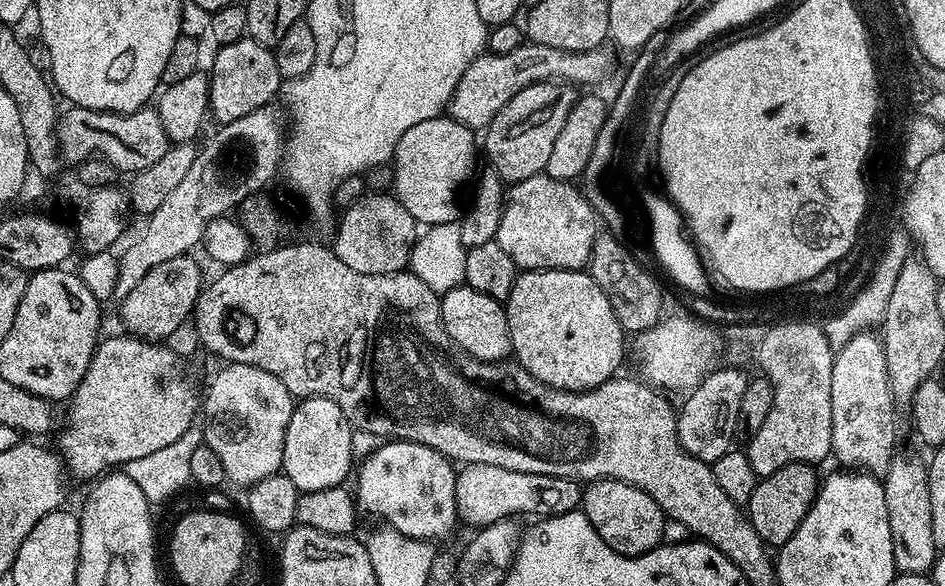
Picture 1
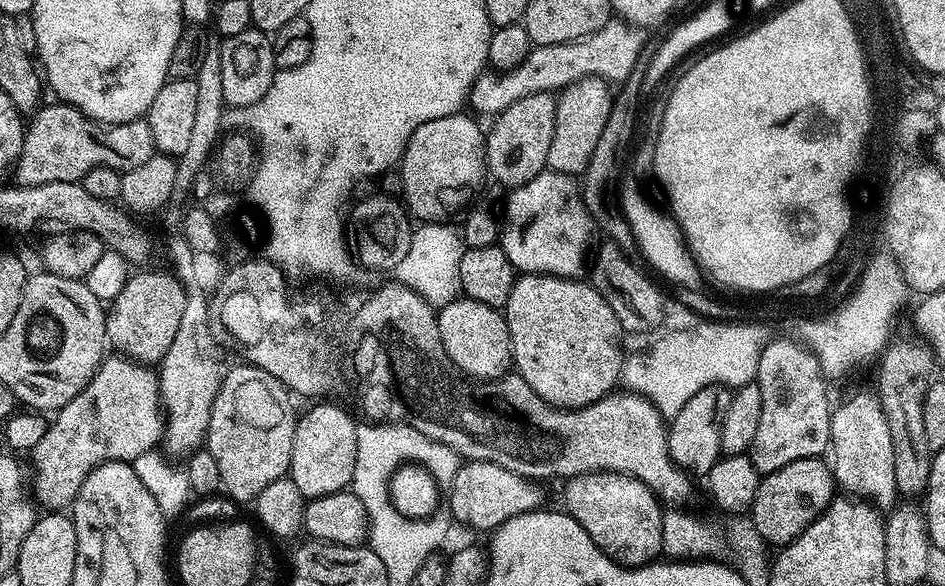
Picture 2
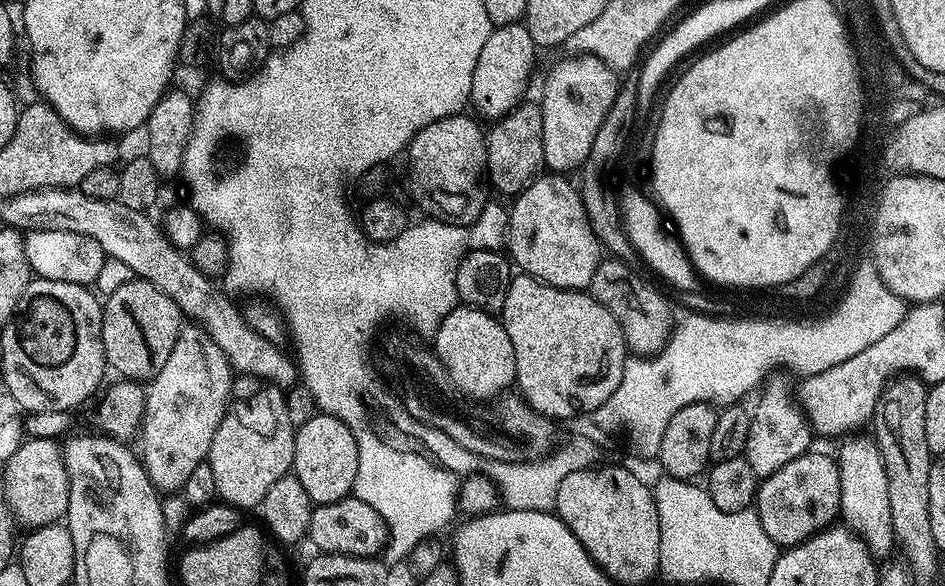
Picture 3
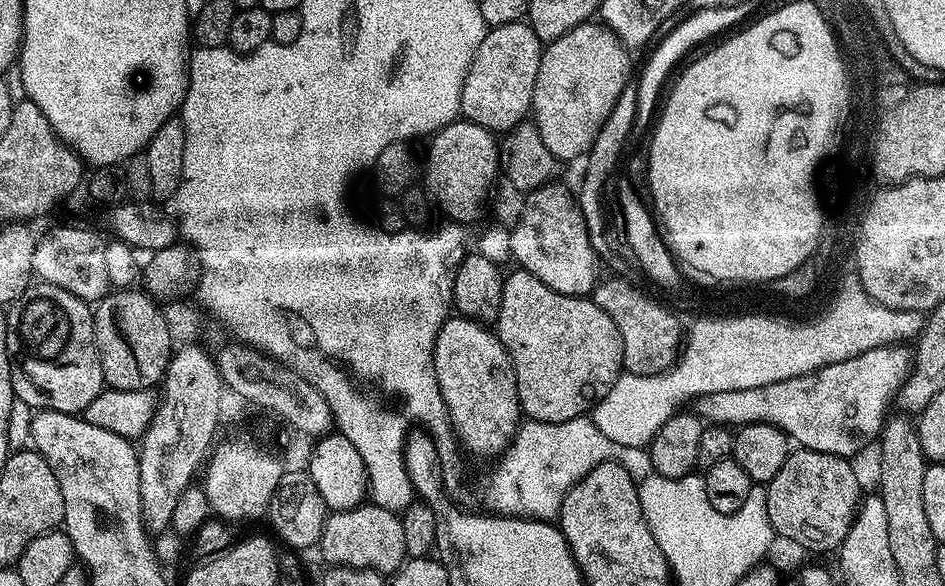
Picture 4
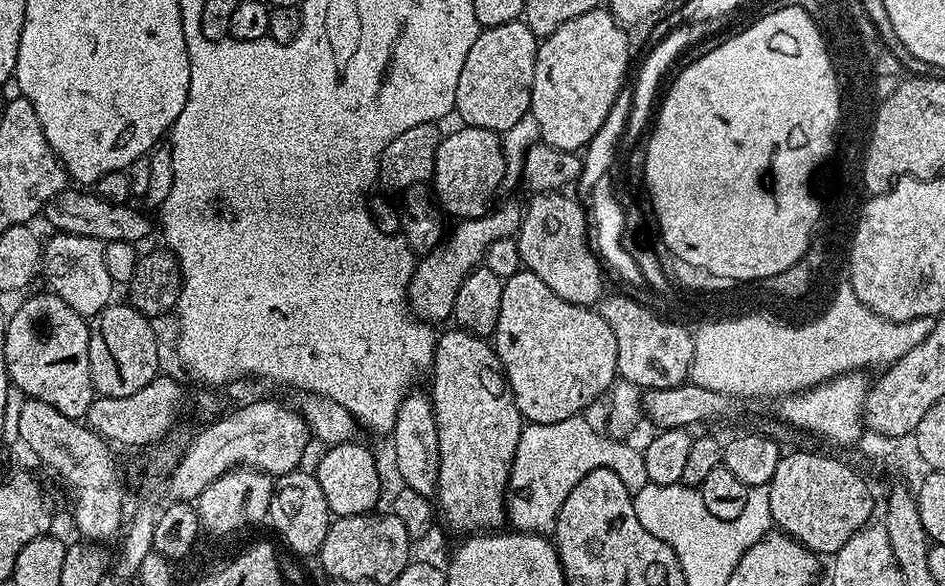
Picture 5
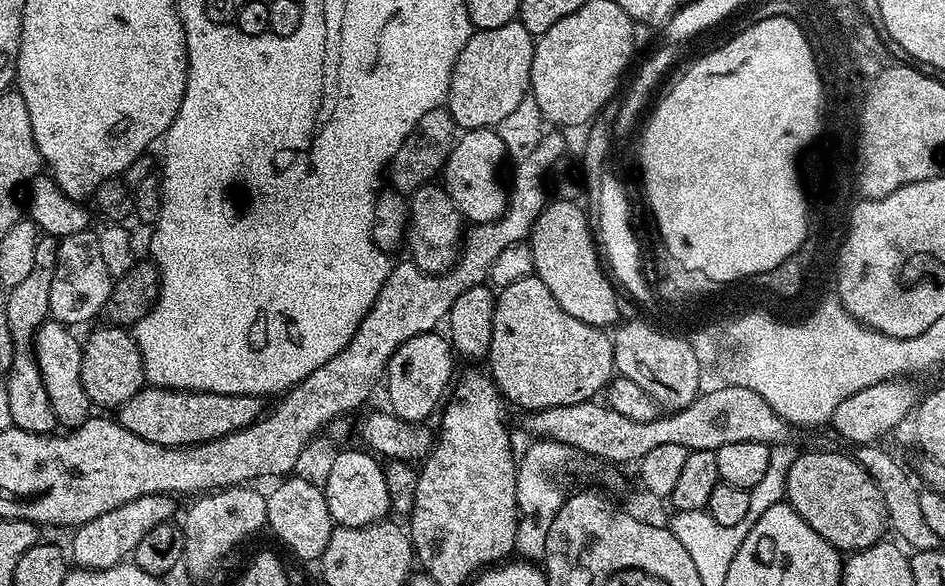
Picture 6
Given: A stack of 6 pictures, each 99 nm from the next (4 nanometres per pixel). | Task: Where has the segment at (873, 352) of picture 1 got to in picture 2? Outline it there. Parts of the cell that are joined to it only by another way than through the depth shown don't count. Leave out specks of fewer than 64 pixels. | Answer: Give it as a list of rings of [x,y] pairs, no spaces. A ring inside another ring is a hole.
[[[871,391],[862,392],[845,404],[832,408],[831,456],[830,467],[835,483],[839,487],[841,484],[849,492],[845,492],[849,497],[871,502],[880,510],[891,509],[897,503],[894,448],[890,446],[890,430],[886,426],[886,416],[880,409],[880,401]]]

